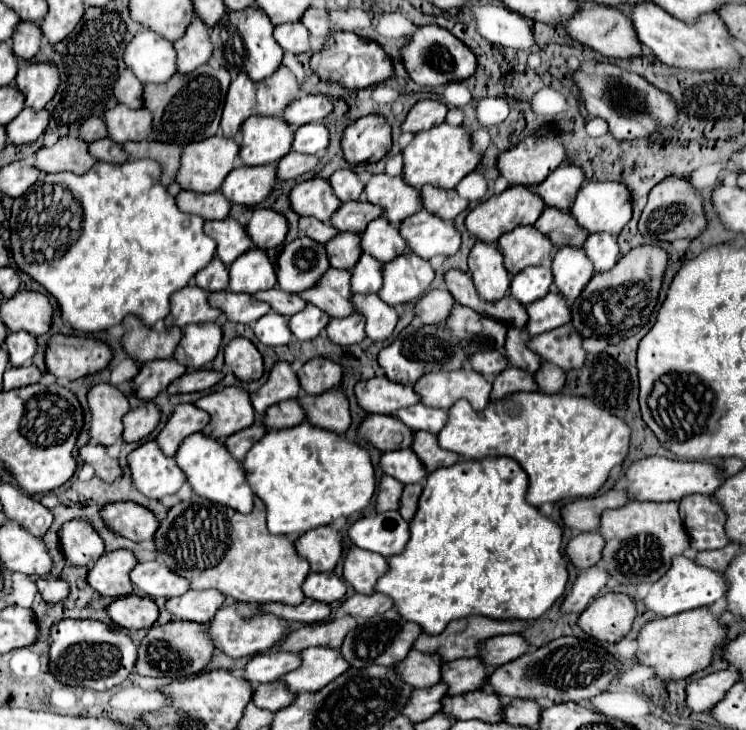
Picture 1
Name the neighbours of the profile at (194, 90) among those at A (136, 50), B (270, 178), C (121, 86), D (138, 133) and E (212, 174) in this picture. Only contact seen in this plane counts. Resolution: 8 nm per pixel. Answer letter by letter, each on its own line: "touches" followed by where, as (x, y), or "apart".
A: touches (161, 82)
B: apart
C: touches (142, 95)
D: touches (152, 119)
E: touches (202, 139)

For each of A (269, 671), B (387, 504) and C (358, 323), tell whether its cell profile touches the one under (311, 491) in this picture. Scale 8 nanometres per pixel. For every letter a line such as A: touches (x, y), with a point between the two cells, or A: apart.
A: apart
B: touches (375, 492)
C: apart

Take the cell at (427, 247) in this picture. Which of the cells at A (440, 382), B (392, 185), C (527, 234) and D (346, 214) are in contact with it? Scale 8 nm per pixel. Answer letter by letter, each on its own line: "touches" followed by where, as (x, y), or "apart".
A: apart
B: touches (410, 215)
C: apart
D: apart

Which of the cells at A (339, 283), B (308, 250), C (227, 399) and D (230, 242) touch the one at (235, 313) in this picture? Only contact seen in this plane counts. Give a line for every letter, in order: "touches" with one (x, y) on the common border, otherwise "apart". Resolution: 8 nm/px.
A: apart
B: apart
C: apart
D: apart

